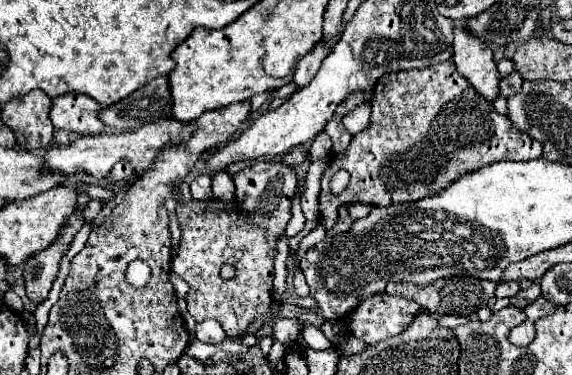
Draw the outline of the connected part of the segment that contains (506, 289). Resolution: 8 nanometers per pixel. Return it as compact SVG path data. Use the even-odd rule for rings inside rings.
M505 281L497 285L497 297L513 297L519 291L519 281Z

